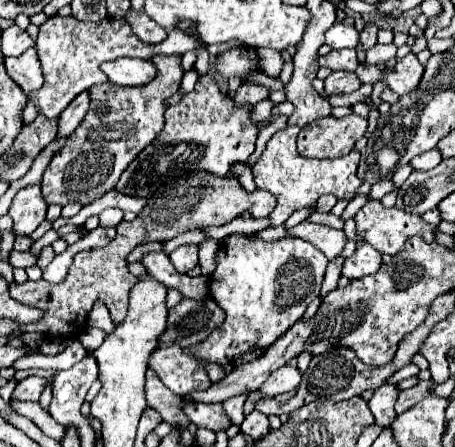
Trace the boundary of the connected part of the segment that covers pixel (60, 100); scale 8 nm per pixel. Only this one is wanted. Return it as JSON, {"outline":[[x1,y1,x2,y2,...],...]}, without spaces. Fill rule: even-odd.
{"outline":[[52,16,40,26,40,34,36,40,38,48,38,60,44,72,44,86,32,96,28,96,36,108,48,116,56,118,62,114,62,110,82,92,88,90,96,84,106,82,108,78,100,70,100,64,106,60,116,60,122,56,128,58,146,58,152,60,152,56,182,56,188,50,198,48,198,42,184,34,182,30,170,30,168,38,160,44,144,44,136,34,132,32,130,24,122,20,110,20,104,18,100,22,78,22,76,18,62,18,62,16]]}

